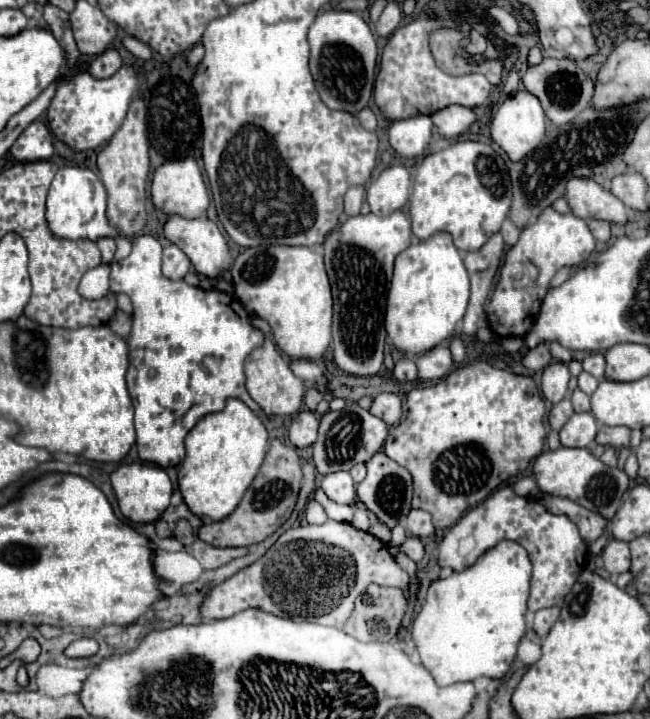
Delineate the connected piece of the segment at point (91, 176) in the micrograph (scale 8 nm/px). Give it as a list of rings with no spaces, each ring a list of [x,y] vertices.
[[[62,167],[56,173],[48,191],[46,219],[50,231],[60,239],[98,241],[100,237],[118,237],[118,231],[106,219],[106,189],[100,177],[86,167]]]

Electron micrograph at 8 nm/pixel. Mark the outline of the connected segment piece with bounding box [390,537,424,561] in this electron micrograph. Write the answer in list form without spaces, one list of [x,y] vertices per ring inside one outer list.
[[[408,537],[400,549],[390,547],[390,553],[392,553],[392,555],[396,555],[398,551],[404,551],[404,553],[406,553],[410,559],[414,559],[414,561],[420,561],[420,559],[424,557],[424,545],[422,545],[422,541],[420,541],[418,537]]]

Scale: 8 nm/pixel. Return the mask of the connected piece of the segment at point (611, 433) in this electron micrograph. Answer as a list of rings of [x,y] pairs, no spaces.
[[[602,425],[598,429],[596,443],[600,443],[600,445],[612,445],[616,449],[630,447],[630,427],[624,427],[624,425],[620,425],[620,427]]]

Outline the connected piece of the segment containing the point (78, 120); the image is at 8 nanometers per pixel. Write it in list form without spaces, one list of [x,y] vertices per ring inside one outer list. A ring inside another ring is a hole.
[[[122,65],[112,77],[96,79],[88,71],[76,73],[72,81],[58,87],[54,101],[48,107],[48,123],[52,133],[76,151],[96,149],[120,129],[128,107],[138,93],[138,73],[132,65]]]

